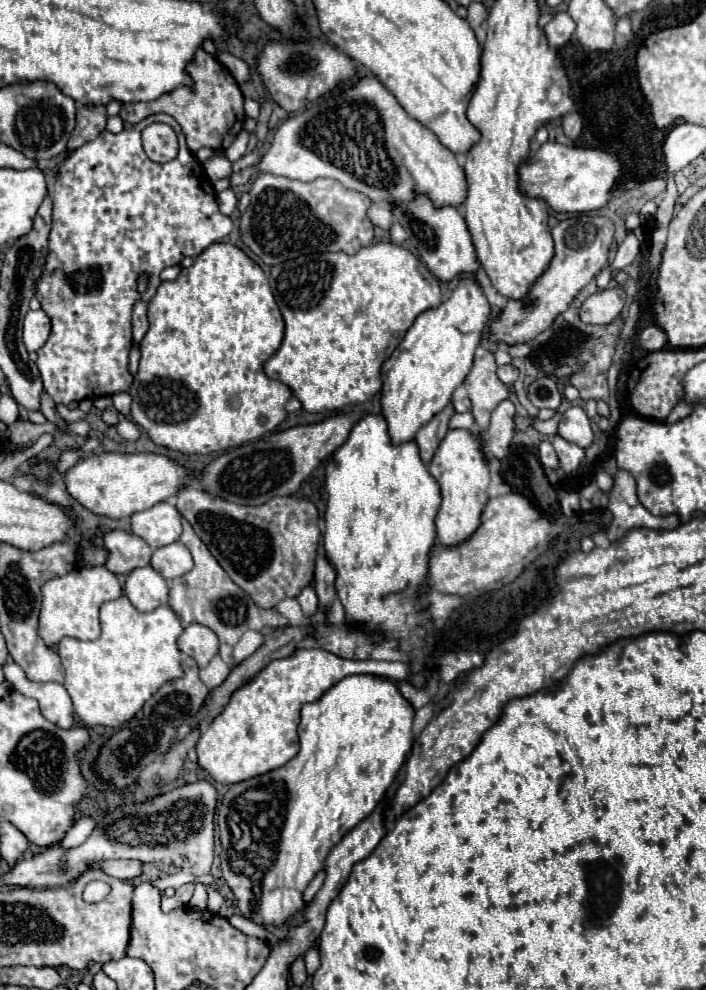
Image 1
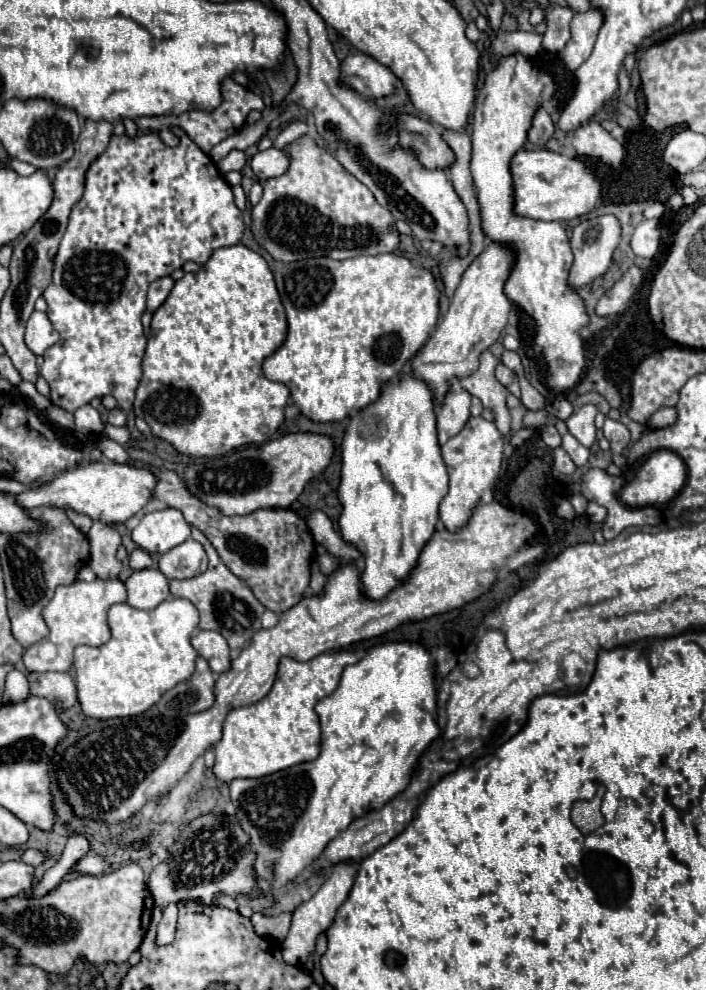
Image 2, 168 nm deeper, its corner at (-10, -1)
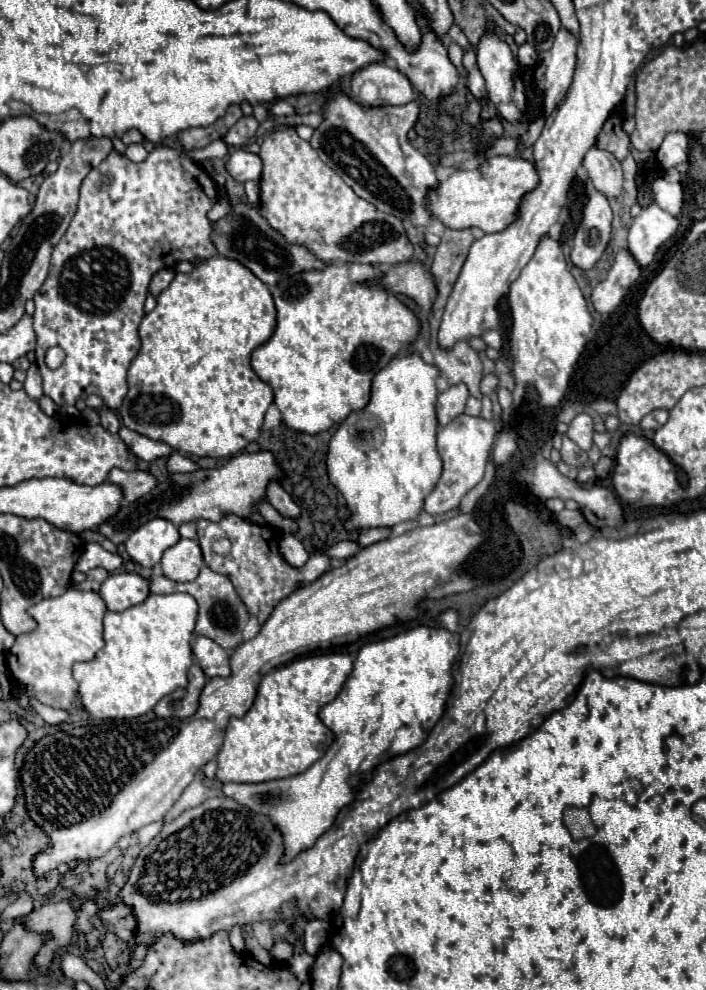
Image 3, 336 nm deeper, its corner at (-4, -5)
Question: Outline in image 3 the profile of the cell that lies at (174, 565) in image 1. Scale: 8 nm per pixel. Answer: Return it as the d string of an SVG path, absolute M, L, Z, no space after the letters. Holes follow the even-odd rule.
M180 539L176 545L164 551L160 569L172 581L192 581L204 565L202 551L196 541Z

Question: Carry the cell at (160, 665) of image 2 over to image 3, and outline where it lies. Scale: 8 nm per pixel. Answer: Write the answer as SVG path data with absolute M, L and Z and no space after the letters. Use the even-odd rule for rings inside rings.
M170 593L150 597L136 607L120 613L106 611L106 645L94 659L72 667L78 681L78 695L84 709L98 719L130 719L154 709L154 705L178 687L188 685L188 667L194 657L190 639L196 623L198 605L188 593Z

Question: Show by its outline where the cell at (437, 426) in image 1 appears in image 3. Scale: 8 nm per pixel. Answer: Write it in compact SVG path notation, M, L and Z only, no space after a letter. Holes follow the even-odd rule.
M462 383L460 385L452 385L444 393L440 393L438 395L438 403L436 403L438 425L446 427L452 419L456 419L456 415L462 415L466 399L468 399L468 389Z

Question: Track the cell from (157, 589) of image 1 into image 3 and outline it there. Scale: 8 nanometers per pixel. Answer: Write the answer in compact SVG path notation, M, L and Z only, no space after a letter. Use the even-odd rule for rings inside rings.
M112 573L100 587L108 611L124 611L128 607L144 603L150 595L150 583L138 573Z

